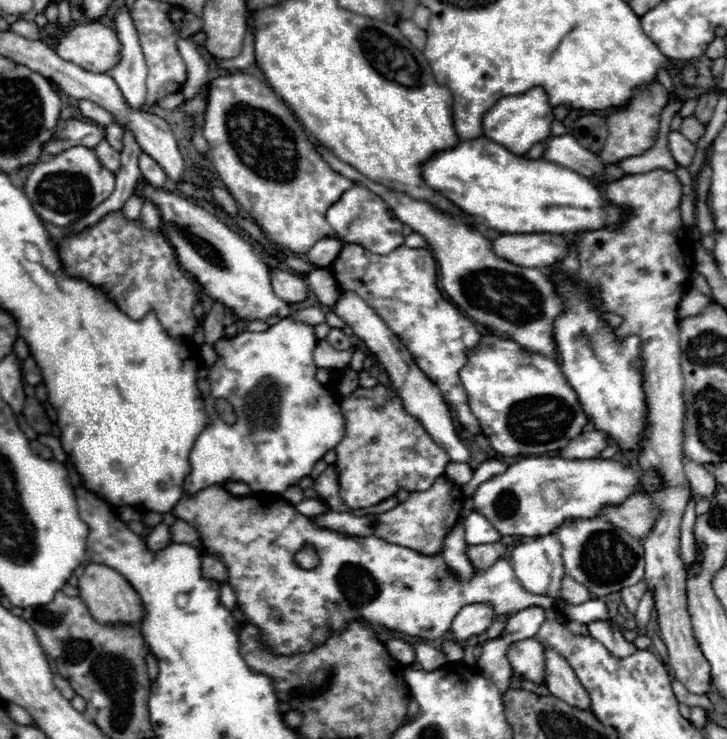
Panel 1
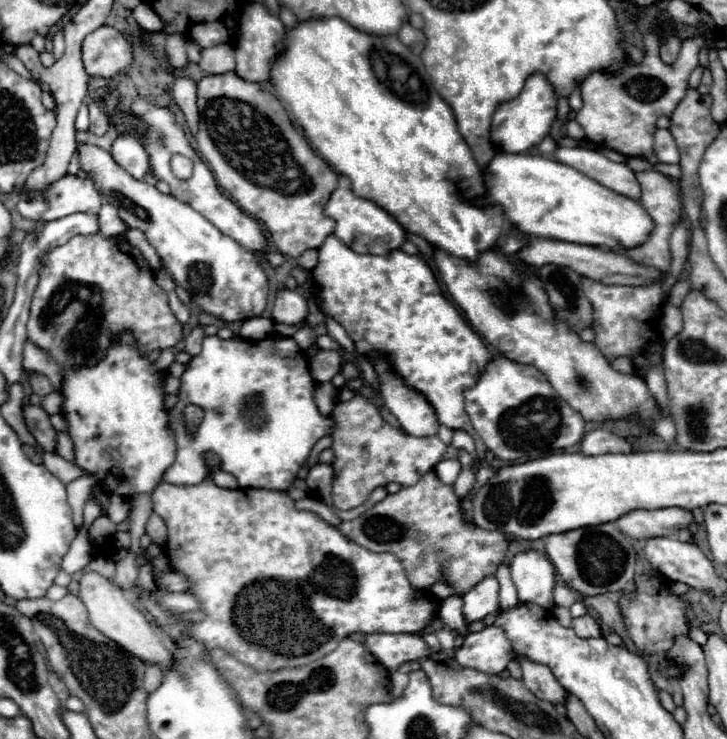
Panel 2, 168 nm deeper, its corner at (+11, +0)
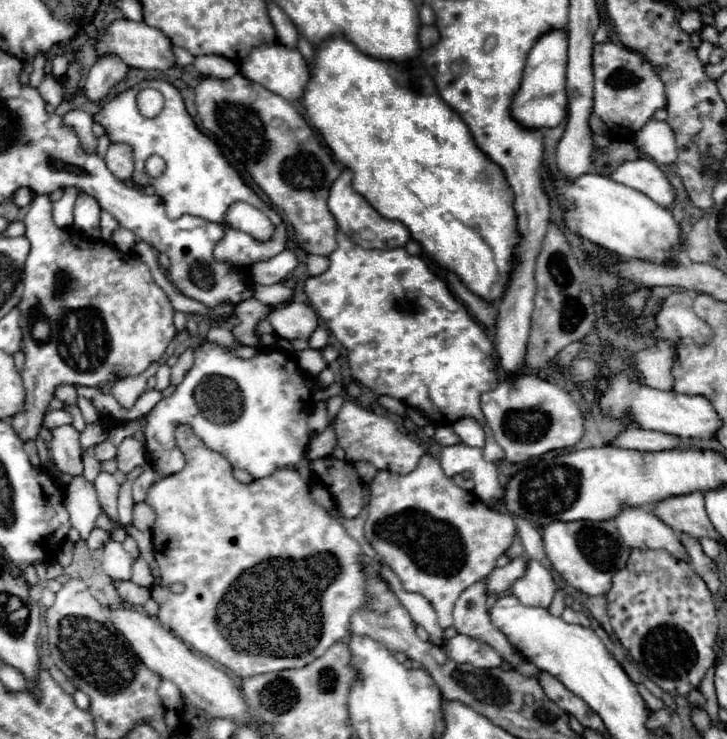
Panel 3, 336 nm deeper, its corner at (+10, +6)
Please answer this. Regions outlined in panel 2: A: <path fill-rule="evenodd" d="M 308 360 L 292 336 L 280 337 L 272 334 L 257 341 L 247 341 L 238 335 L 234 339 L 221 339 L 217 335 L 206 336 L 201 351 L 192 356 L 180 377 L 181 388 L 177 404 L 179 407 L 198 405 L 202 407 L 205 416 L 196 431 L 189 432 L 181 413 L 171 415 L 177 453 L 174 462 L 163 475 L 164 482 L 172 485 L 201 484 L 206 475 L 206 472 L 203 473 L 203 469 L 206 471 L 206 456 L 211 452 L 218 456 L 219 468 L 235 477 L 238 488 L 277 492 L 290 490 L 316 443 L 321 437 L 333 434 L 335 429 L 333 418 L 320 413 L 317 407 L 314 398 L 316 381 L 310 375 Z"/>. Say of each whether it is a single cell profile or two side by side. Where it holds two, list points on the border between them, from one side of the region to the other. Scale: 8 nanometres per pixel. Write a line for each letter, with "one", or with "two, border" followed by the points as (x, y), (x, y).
A: one

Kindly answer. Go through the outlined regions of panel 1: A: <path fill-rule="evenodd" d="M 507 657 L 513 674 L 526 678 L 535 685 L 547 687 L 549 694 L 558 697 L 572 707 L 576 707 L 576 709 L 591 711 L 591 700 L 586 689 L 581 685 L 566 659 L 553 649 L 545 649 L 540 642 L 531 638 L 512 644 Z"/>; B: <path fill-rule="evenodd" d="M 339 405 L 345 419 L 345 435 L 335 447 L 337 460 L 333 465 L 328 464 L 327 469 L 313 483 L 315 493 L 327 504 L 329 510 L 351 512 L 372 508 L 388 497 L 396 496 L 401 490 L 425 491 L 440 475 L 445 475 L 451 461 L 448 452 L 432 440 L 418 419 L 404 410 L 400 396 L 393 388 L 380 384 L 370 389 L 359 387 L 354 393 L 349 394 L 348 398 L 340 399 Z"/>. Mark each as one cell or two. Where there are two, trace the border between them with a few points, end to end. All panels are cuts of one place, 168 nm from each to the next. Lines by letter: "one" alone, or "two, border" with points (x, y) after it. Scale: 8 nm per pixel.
A: two, border (545, 649), (544, 667), (545, 685)
B: two, border (335, 464), (339, 497), (352, 510)

